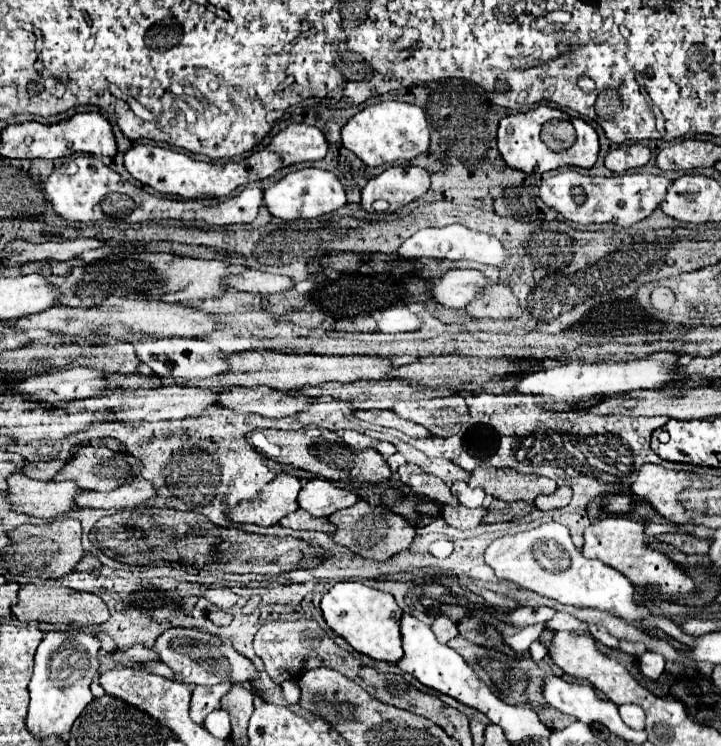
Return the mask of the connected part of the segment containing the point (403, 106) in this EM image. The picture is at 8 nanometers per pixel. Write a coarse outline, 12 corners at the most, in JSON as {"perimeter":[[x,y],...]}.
{"perimeter":[[368,105],[342,143],[368,167],[428,151],[418,105]]}

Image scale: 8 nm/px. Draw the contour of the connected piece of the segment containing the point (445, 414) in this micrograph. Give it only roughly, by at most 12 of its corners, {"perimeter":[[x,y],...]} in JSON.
{"perimeter":[[460,395],[398,401],[392,411],[452,437],[468,421]]}

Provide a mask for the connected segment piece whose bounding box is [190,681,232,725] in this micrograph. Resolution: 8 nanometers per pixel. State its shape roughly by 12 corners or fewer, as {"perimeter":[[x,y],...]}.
{"perimeter":[[232,683],[194,687],[190,717],[204,725],[208,713],[220,709],[220,699]]}

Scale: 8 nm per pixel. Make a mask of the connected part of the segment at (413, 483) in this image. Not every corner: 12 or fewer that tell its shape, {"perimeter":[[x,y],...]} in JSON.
{"perimeter":[[402,465],[400,479],[418,495],[456,507],[450,487],[418,465]]}

